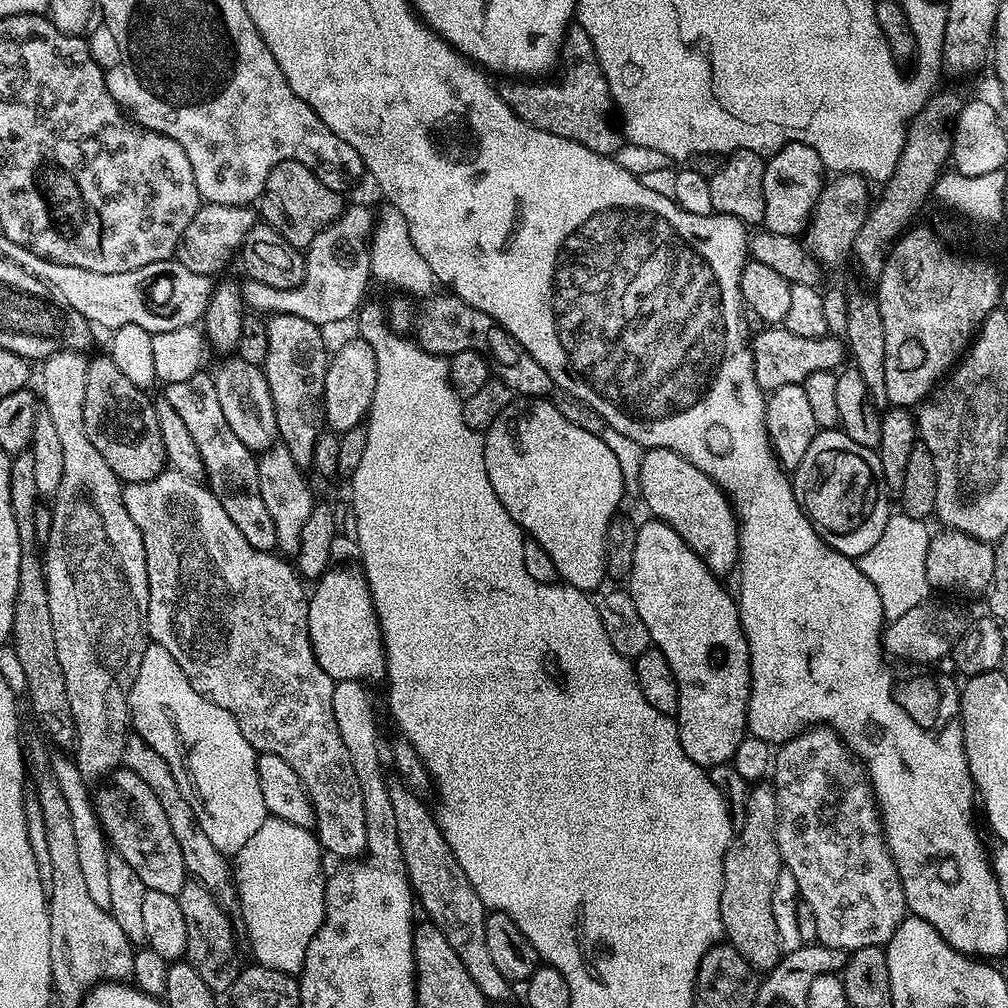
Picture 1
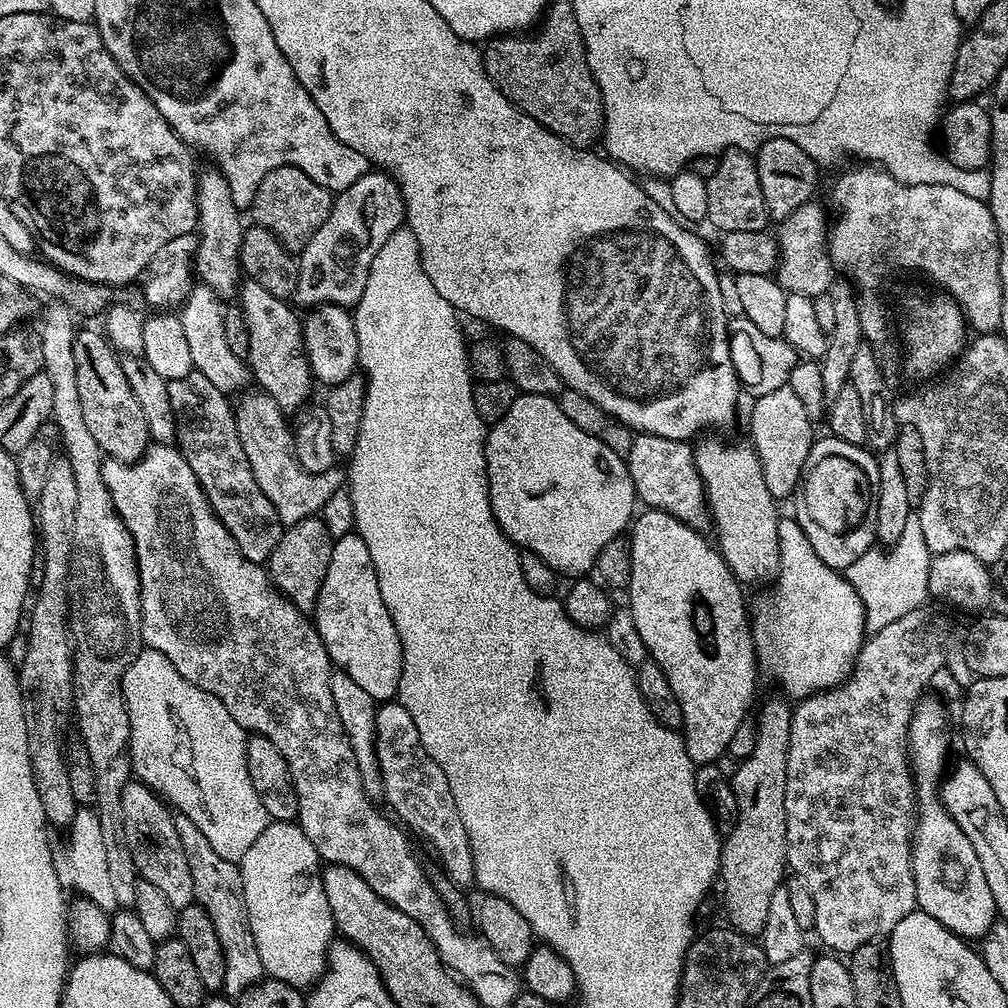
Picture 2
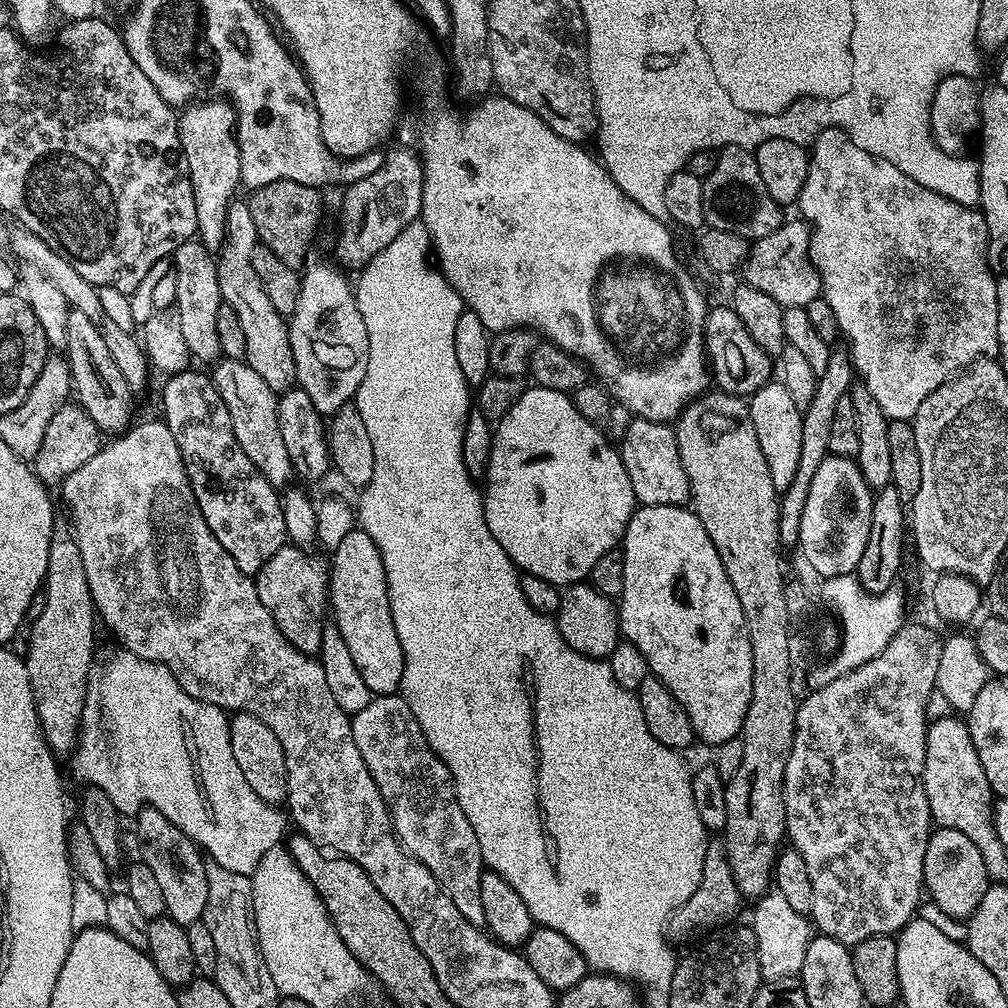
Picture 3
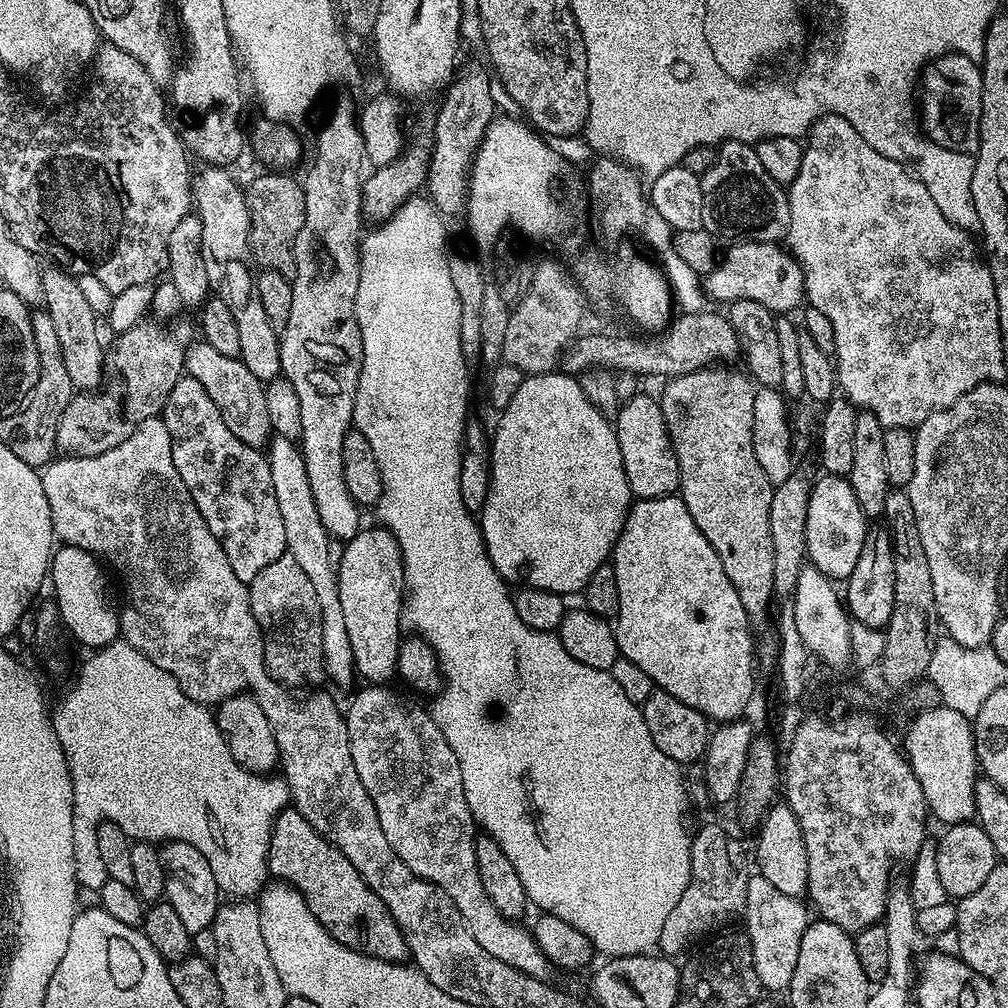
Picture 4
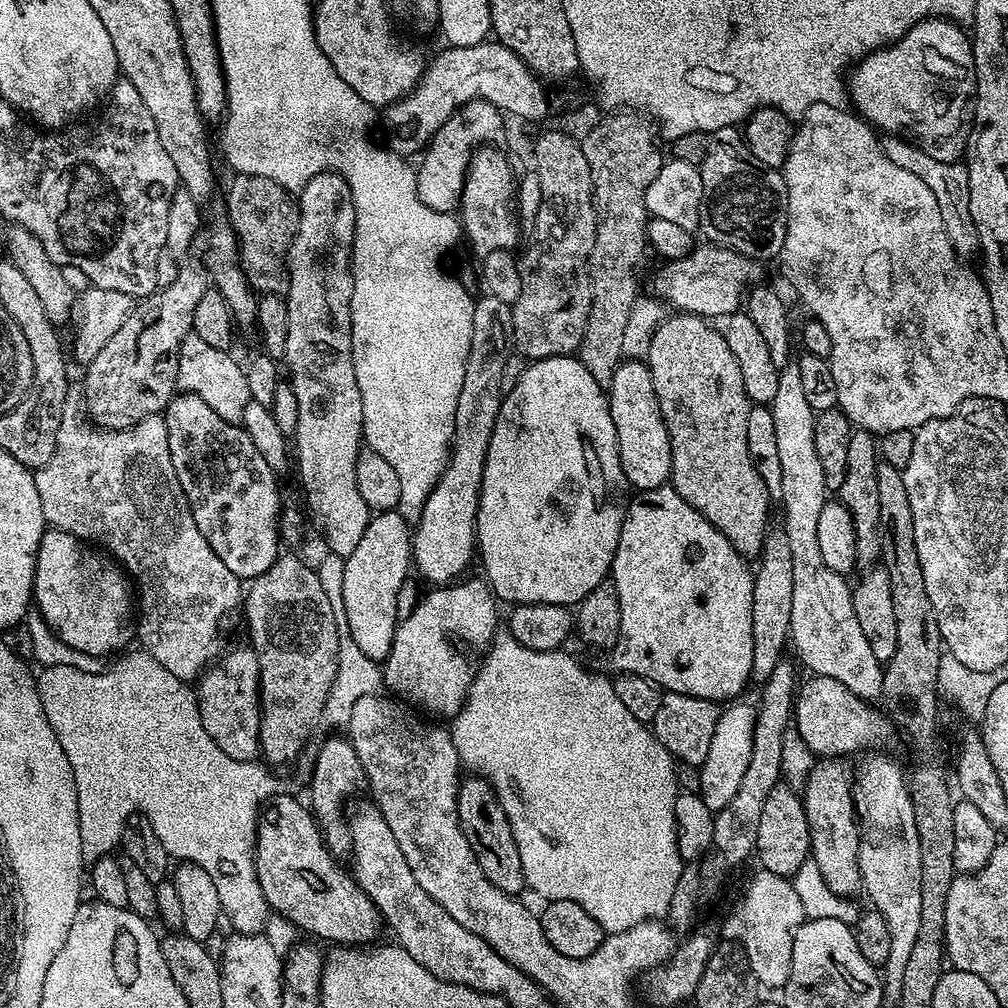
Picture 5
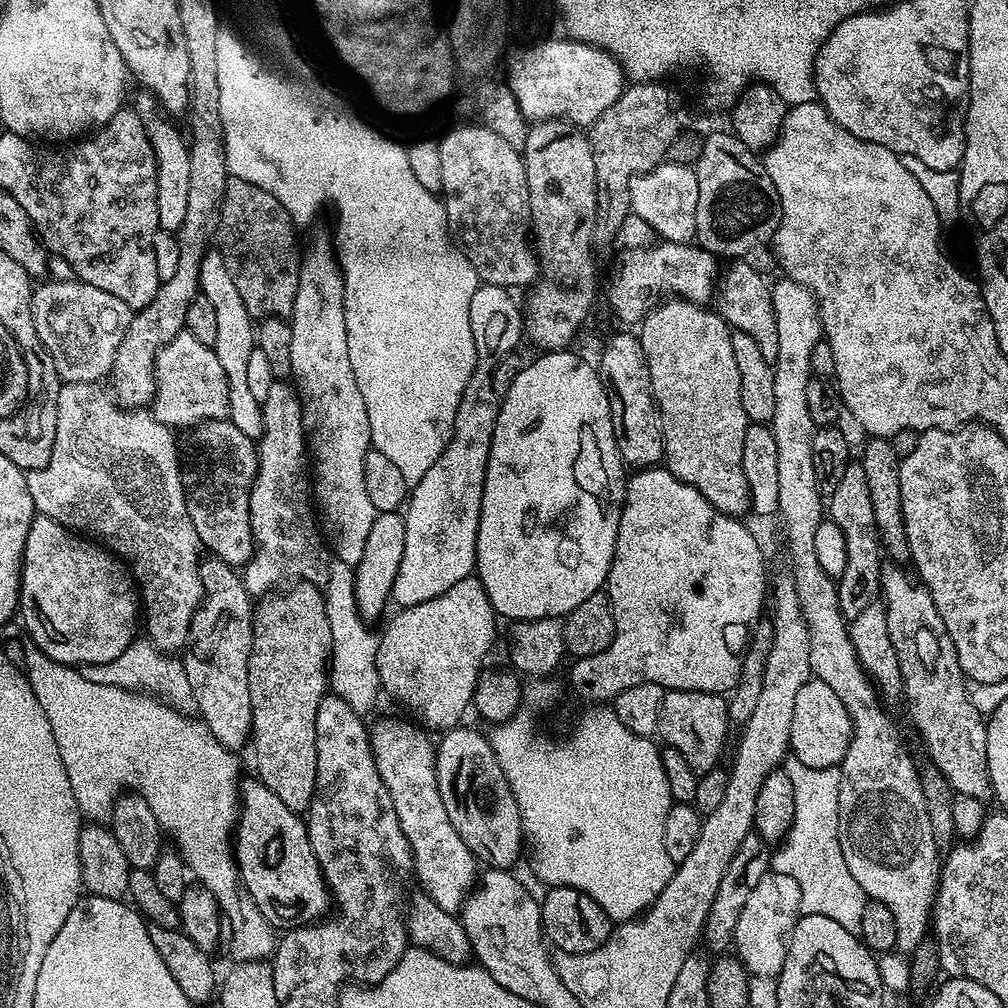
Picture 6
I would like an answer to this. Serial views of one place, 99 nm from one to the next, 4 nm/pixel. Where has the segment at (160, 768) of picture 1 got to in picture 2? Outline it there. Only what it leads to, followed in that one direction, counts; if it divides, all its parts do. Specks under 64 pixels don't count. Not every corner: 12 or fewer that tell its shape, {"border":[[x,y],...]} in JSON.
{"border":[[175,822],[195,903],[225,956],[223,995],[266,976],[250,934],[239,863]]}

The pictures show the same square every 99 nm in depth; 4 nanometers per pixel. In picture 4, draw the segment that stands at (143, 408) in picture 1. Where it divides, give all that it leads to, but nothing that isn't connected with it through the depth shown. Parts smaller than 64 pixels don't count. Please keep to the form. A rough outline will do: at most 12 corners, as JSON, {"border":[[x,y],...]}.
{"border":[[41,271],[42,304],[76,390],[99,389],[98,314],[71,272]]}

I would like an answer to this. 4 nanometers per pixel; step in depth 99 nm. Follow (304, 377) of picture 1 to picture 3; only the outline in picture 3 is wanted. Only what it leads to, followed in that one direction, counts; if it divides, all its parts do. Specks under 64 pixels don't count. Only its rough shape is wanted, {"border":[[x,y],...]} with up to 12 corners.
{"border":[[247,203],[226,214],[216,269],[244,360],[283,394],[296,384],[289,321],[252,265]]}

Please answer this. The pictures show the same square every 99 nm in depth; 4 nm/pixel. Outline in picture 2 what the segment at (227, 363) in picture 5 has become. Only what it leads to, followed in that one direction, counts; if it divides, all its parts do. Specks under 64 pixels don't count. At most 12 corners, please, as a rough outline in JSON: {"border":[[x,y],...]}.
{"border":[[259,390],[234,404],[246,462],[280,523],[320,513],[345,469],[302,470],[293,429]]}

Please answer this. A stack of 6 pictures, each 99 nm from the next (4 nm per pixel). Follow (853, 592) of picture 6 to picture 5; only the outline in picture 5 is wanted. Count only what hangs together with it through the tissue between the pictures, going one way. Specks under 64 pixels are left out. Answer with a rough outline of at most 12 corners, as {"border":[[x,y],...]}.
{"border":[[850,438],[839,503],[854,522],[856,568],[880,560],[878,440]]}

